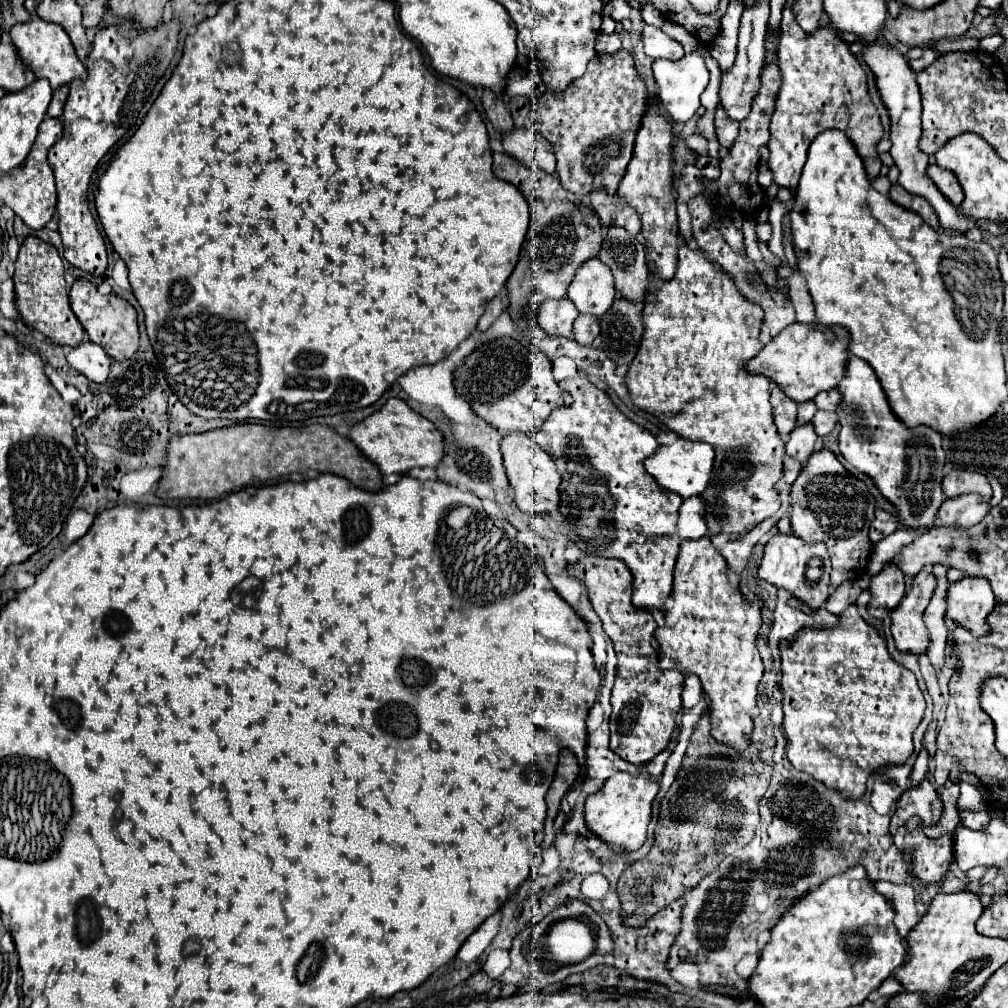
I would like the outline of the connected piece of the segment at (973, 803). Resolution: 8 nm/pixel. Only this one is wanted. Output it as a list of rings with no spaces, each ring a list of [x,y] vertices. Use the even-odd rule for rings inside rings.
[[[960,783],[960,799],[958,799],[958,807],[960,809],[972,809],[972,811],[980,811],[984,809],[984,801],[982,801],[982,795],[980,791],[970,785],[970,783]]]

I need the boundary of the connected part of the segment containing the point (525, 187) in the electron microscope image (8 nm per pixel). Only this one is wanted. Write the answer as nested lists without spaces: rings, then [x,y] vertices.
[[[494,153],[492,171],[498,179],[518,187],[530,203],[530,231],[524,239],[516,269],[506,283],[508,313],[514,317],[514,325],[524,333],[532,327],[538,327],[540,303],[546,299],[566,297],[576,269],[598,255],[604,239],[602,225],[590,207],[586,207],[574,193],[562,187],[556,175],[530,169],[506,153]]]

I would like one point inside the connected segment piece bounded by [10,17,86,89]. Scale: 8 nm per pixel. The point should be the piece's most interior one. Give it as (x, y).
(44, 46)

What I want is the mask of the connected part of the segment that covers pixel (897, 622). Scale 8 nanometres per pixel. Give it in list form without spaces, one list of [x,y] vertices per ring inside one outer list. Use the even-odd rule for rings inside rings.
[[[922,571],[912,579],[912,585],[906,587],[902,603],[890,613],[892,619],[892,637],[896,647],[902,653],[926,655],[930,647],[930,635],[922,621],[922,613],[934,593],[936,579],[934,575]]]

